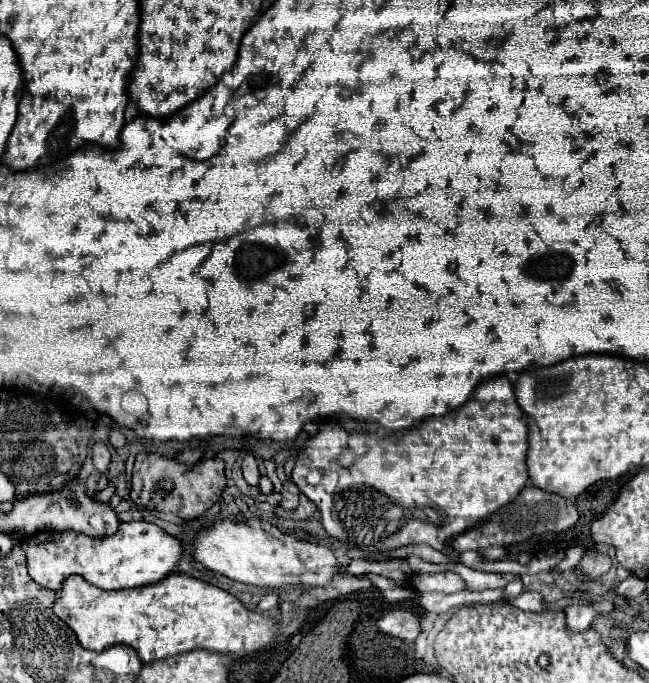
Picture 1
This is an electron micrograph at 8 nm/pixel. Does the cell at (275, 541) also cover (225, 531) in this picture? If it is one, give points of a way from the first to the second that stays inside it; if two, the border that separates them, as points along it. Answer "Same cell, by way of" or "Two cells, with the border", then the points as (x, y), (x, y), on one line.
Same cell, by way of (247, 546)

